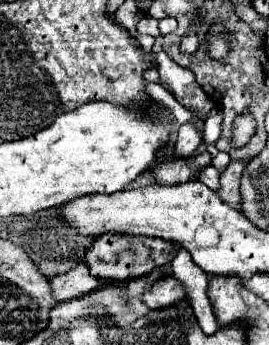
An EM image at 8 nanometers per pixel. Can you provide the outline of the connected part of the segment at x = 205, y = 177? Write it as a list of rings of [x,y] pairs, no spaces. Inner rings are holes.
[[[204,166],[200,170],[200,178],[204,184],[208,184],[210,188],[216,188],[218,186],[218,170],[214,166]]]

